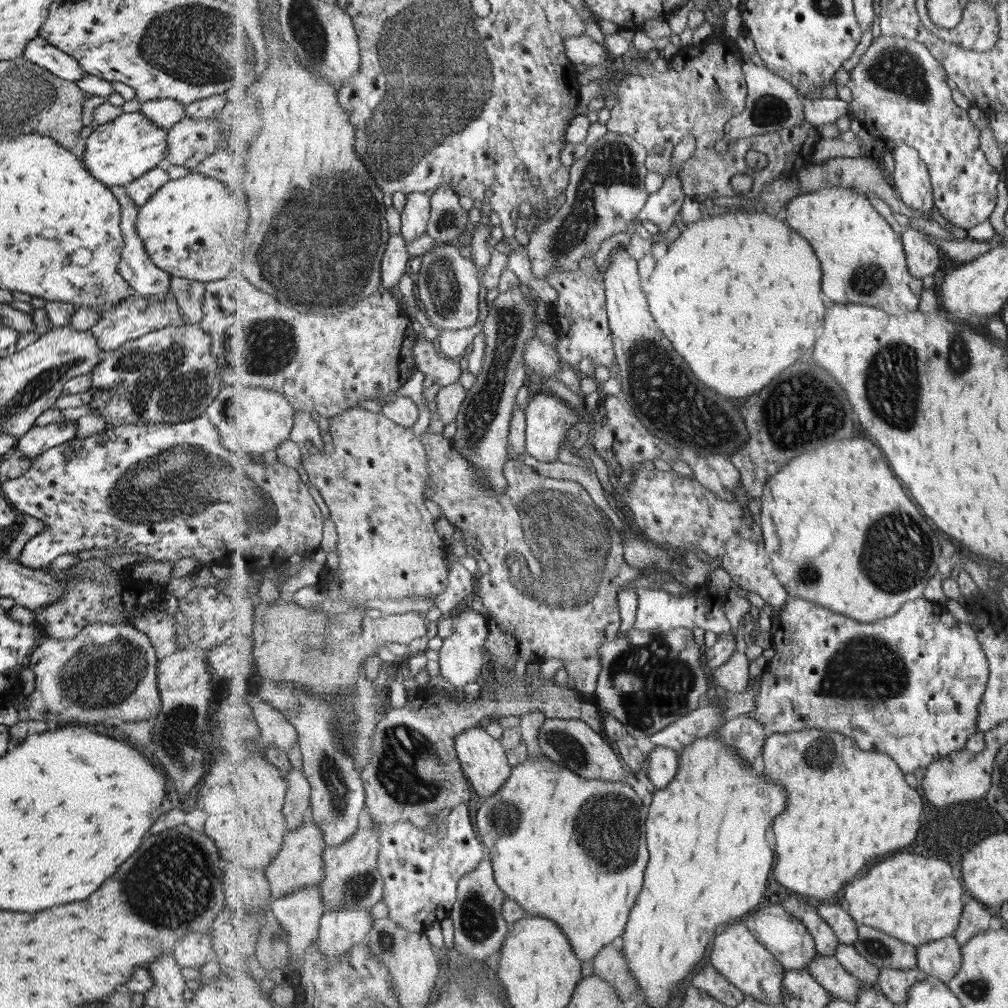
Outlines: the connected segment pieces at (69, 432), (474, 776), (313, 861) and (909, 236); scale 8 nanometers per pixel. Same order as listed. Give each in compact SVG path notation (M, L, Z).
M65 421L47 424L46 426L31 426L15 444L21 453L20 457L32 460L53 446L69 442L75 436L77 422Z
M479 724L457 735L456 749L460 763L464 766L465 774L468 774L469 780L473 783L481 800L495 794L511 776L512 766L509 766L504 744L500 739L491 736L485 730L485 725Z
M313 818L305 821L296 829L288 831L280 853L265 869L265 876L269 880L273 898L285 898L289 894L295 894L301 888L319 885L319 882L325 879L325 860L323 860L323 856L327 846L323 829Z
M907 227L903 237L909 270L919 278L935 274L942 262L940 248L917 228Z

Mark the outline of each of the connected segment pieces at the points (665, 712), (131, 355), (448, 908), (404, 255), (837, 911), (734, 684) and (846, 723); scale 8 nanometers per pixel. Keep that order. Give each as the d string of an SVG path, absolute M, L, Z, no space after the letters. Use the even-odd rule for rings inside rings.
M633 626L633 628L627 633L623 633L622 635L619 633L619 637L617 637L613 641L605 641L601 646L600 646L600 657L601 657L601 669L599 680L598 680L598 687L595 692L595 696L597 698L597 706L602 712L607 712L610 715L615 716L617 720L620 720L625 726L627 727L627 730L635 737L635 738L647 738L652 737L654 734L657 734L660 732L660 730L663 730L666 726L672 725L674 722L677 722L677 720L683 718L684 716L687 716L689 713L692 713L694 710L697 710L702 703L704 702L704 697L707 694L707 690L709 690L709 678L707 678L707 670L705 670L706 664L703 664L703 655L701 654L701 648L699 647L699 644L695 642L695 636L693 636L693 630L688 629L688 628L678 628L678 629L669 629L661 634L661 628L660 632L657 631L657 634L655 631L648 631L648 630L639 630L636 626Z
M178 322L121 343L119 348L104 355L98 365L89 372L89 380L91 380L89 392L93 399L88 406L98 411L94 417L103 420L104 428L131 424L139 426L155 424L155 422L177 424L202 417L205 408L221 390L220 366L210 353L210 346L210 336L200 329L198 323L184 325ZM116 420L120 420L121 425L115 425L113 421Z
M467 803L448 816L448 832L440 836L409 821L399 821L383 828L380 838L379 872L385 880L384 902L389 917L409 932L425 932L433 924L450 918L458 899L460 881L485 859L482 840L475 832Z
M402 233L393 234L388 240L388 247L382 258L381 278L383 288L391 290L409 272L409 252L406 240Z
M835 901L818 905L820 915L835 931L835 935L843 944L854 945L859 940L859 926L848 910Z
M744 649L736 650L727 664L714 670L718 691L745 692L749 684L749 663Z
M789 596L787 603L781 607L782 612L775 617L770 633L770 648L773 655L769 656L766 668L761 673L759 693L756 695L756 709L749 713L750 717L757 719L765 725L766 738L775 733L797 732L803 729L821 729L841 733L846 737L854 738L854 741L864 751L881 751L889 754L903 769L905 773L917 772L919 768L926 771L928 766L936 760L955 751L965 749L969 737L980 732L978 721L980 720L980 704L984 700L984 694L990 677L990 664L977 631L973 630L967 622L957 620L945 604L931 602L924 597L906 602L902 609L892 617L862 623L857 619L845 616L829 610L824 606L811 602L801 597Z

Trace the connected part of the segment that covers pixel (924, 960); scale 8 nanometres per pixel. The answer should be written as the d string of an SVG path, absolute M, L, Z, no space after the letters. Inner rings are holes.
M954 936L916 947L918 967L929 976L948 983L963 964L962 946Z

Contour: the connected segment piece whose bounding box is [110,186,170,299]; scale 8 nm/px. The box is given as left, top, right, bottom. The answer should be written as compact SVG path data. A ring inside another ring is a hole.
M111 186L110 191L120 206L120 229L123 246L117 263L117 274L125 280L133 293L143 296L155 295L162 299L162 296L170 288L170 276L164 270L155 266L137 234L135 217L138 213L138 206L126 195L124 186Z

